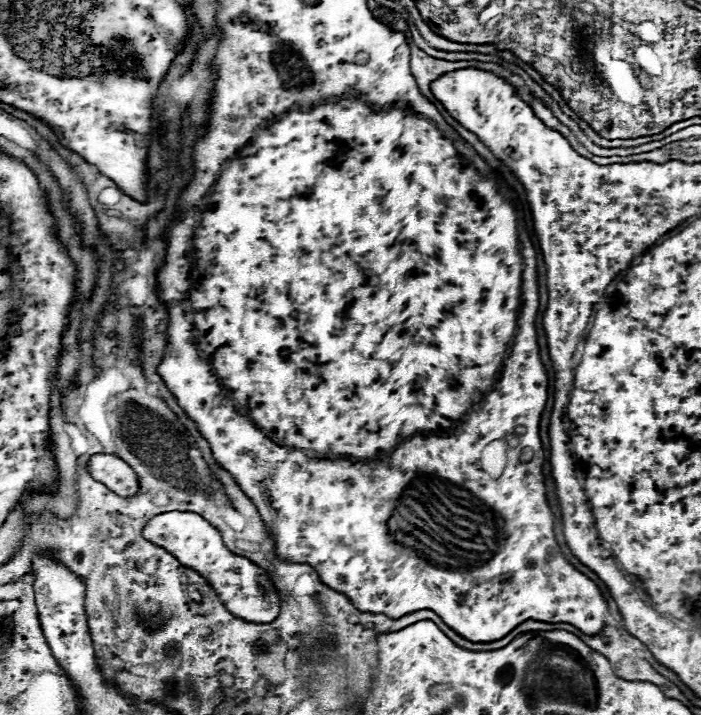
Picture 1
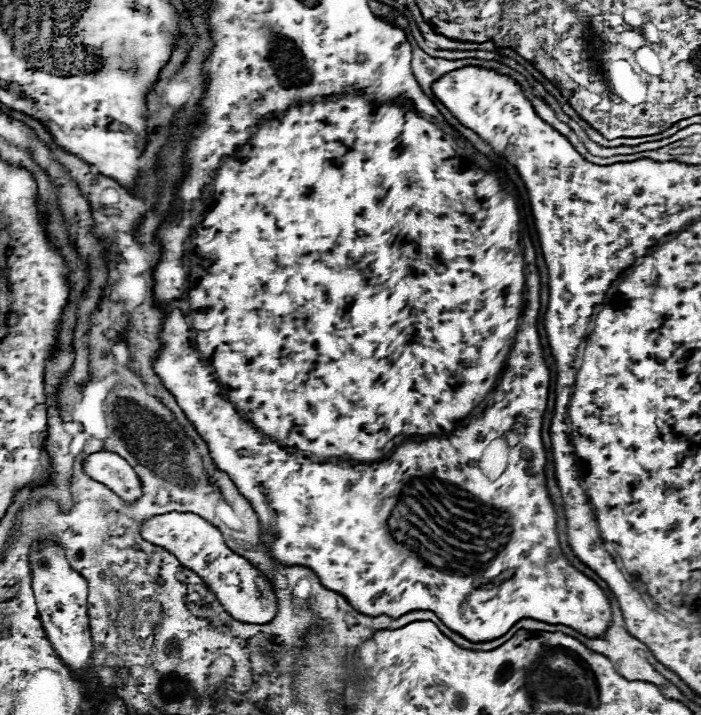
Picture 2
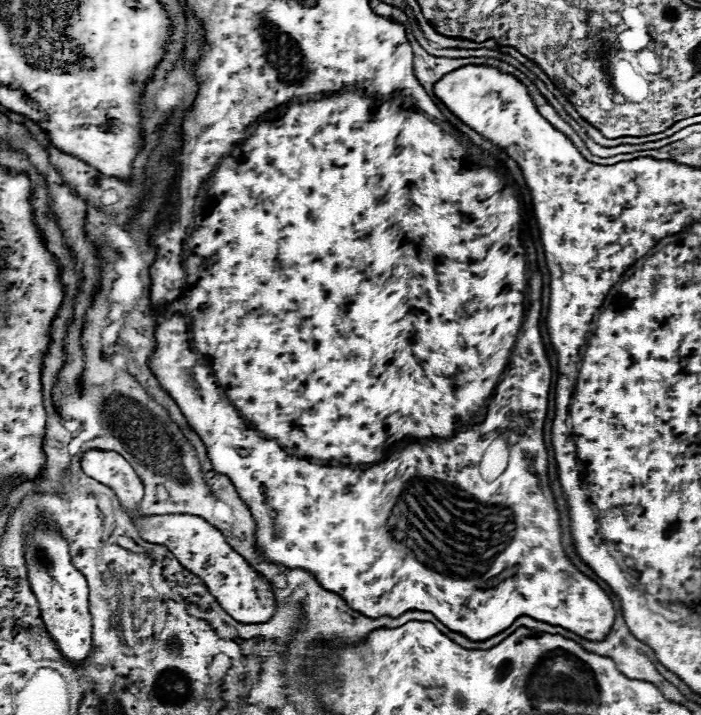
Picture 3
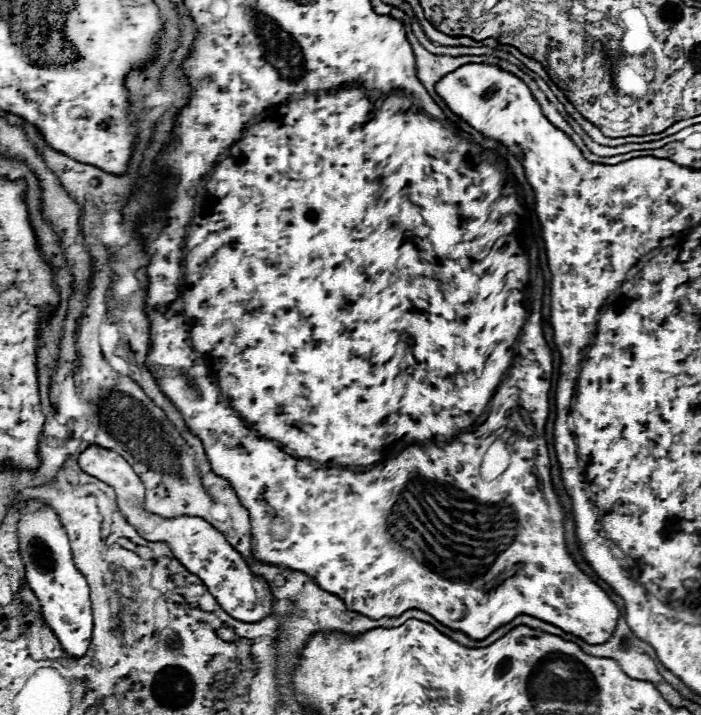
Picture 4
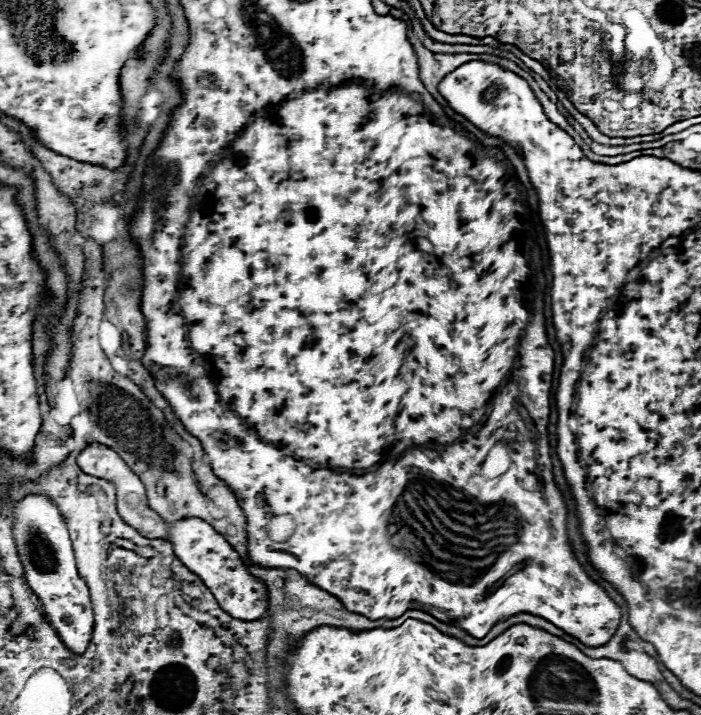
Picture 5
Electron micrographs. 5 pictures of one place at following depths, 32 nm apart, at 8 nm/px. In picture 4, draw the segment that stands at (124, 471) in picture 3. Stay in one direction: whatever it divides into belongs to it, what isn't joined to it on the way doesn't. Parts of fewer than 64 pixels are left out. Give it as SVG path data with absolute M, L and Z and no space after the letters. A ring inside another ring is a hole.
M90 446L86 448L80 458L78 458L80 468L96 478L104 478L106 484L116 488L116 496L118 496L118 506L122 516L140 532L140 536L144 536L150 542L166 542L174 556L192 572L196 574L206 588L212 592L212 596L218 600L218 604L236 620L264 620L266 616L272 614L272 594L270 594L270 586L260 578L254 576L248 568L248 564L242 560L242 556L226 542L224 534L220 534L214 526L210 526L206 520L196 518L196 516L180 516L180 518L162 518L162 516L154 516L150 512L144 510L144 484L140 482L140 478L134 474L134 470L130 468L130 464L126 464L126 460L106 448L100 446Z

